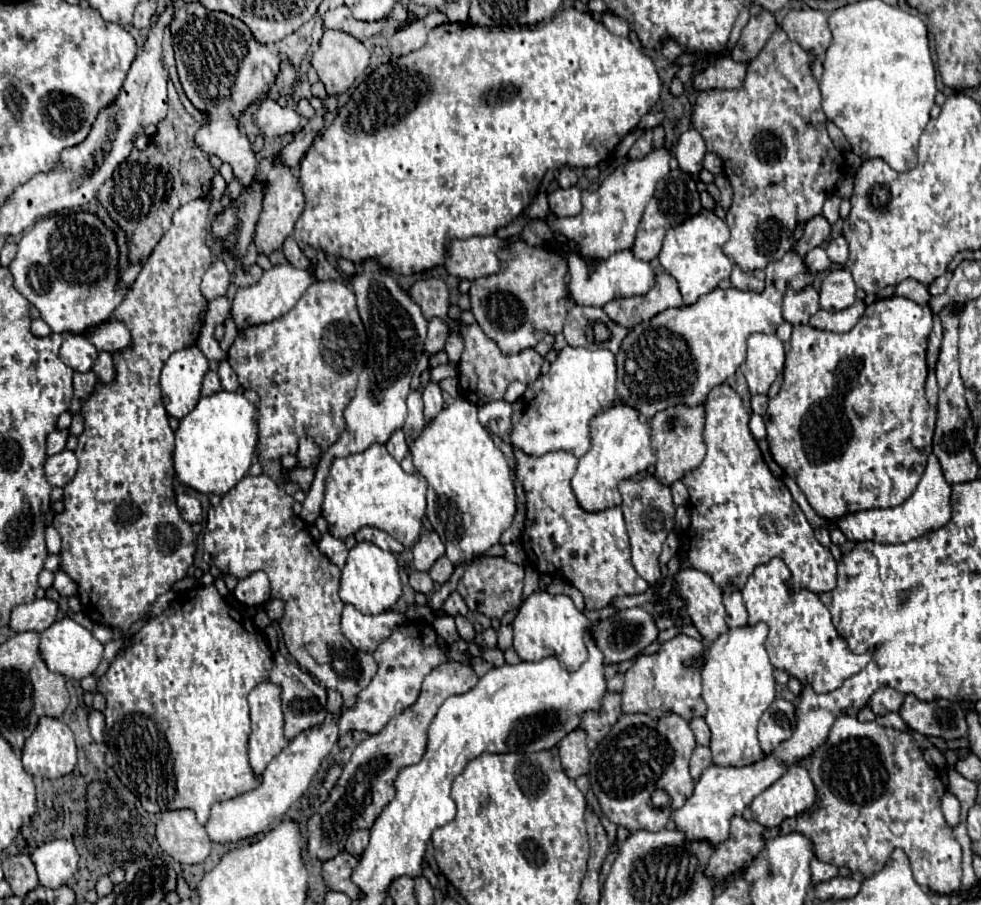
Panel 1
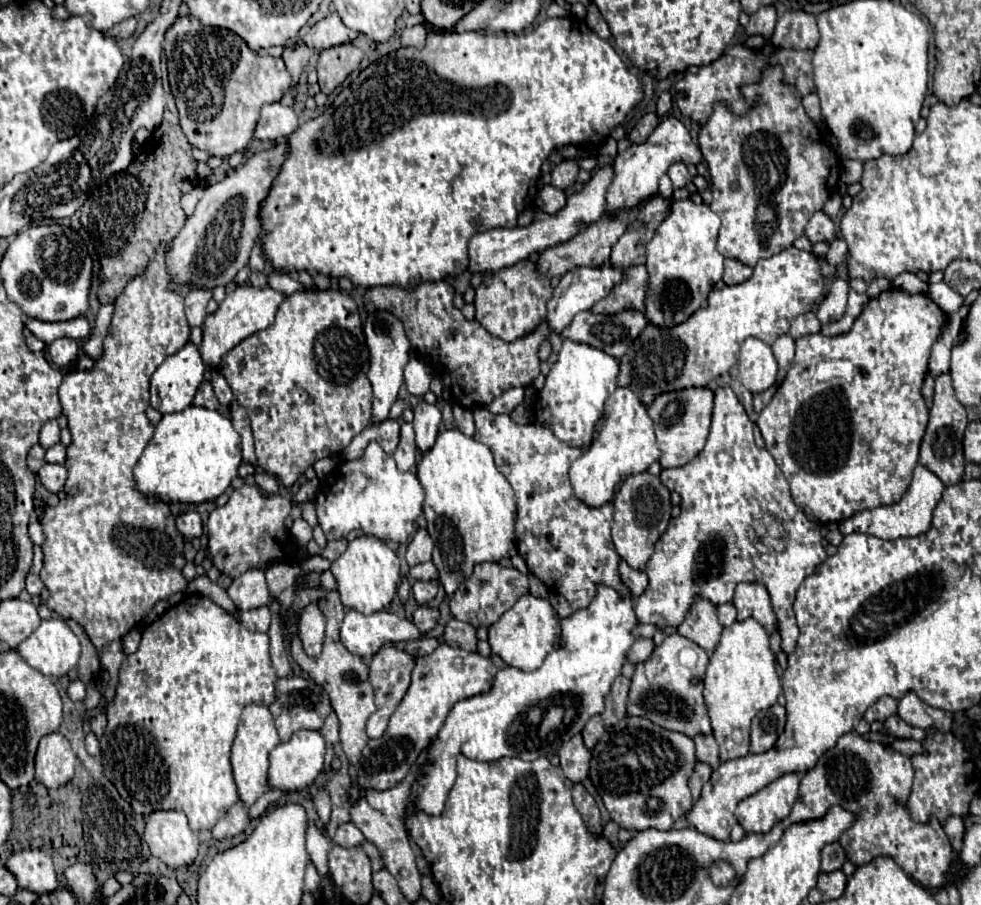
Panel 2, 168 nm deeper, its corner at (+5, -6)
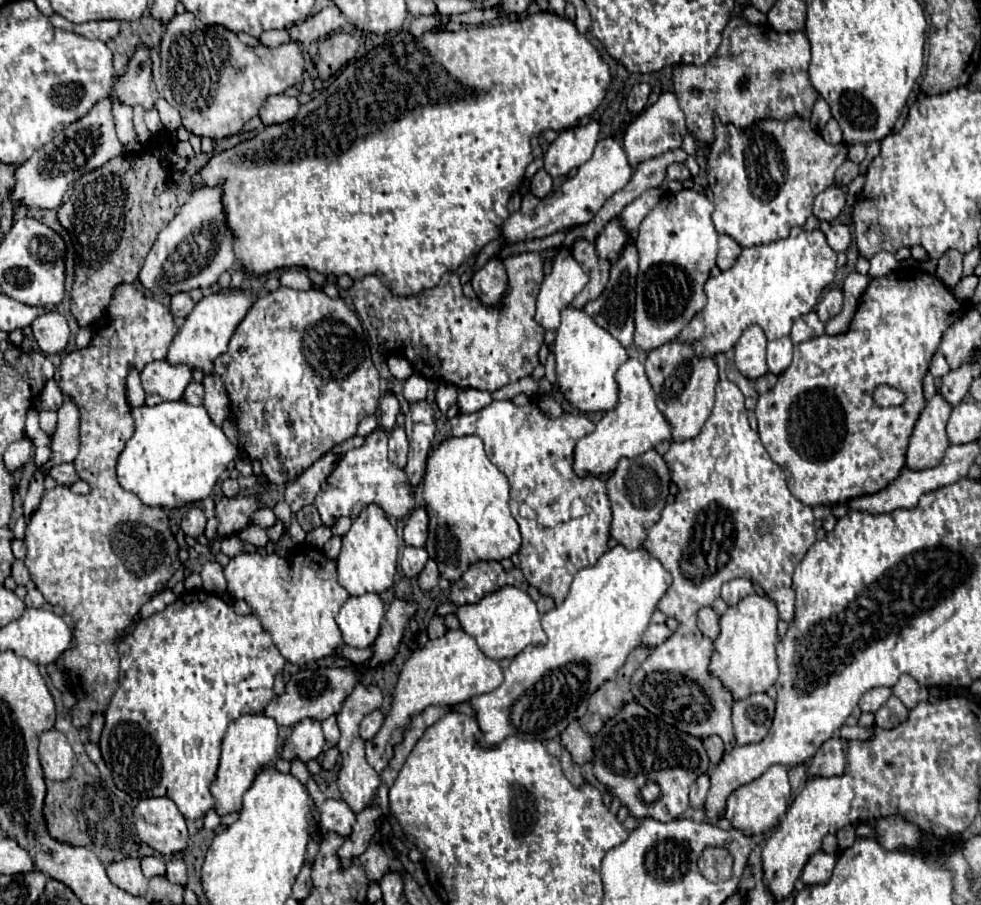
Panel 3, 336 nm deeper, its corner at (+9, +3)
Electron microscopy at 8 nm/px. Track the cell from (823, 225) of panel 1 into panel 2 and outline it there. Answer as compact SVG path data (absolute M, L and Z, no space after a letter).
M822 210L816 212L816 214L810 218L808 226L806 226L806 236L810 238L812 244L816 244L816 242L820 242L820 240L832 242L832 240L836 238L834 220L832 220L828 214L824 214Z

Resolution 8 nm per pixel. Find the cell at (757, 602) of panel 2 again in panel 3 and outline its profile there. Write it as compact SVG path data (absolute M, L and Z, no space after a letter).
M730 579L722 585L722 599L728 605L736 605L740 599L756 593L754 585L748 579Z

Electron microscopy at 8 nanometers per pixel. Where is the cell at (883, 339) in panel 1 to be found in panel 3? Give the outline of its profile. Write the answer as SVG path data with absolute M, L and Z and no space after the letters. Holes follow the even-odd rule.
M914 267L912 271L896 269L896 277L872 279L860 301L846 333L820 335L798 343L794 347L792 365L778 375L776 385L768 393L758 397L756 419L760 439L772 461L786 473L790 493L808 507L848 503L854 497L882 491L900 475L906 465L906 449L914 423L924 407L922 377L928 371L928 363L938 349L942 333L964 315L964 303L956 301L938 277ZM812 361L830 361L830 365L822 369L820 375L812 377L806 373ZM878 385L900 389L906 393L906 401L900 407L878 407L872 397Z

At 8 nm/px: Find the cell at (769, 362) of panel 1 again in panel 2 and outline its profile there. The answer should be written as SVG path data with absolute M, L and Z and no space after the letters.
M746 338L740 350L740 382L752 392L764 392L776 382L776 358L768 344L758 338Z

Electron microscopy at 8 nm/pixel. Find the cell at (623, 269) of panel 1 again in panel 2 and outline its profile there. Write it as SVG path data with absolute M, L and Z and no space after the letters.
M602 264L600 268L576 268L576 270L566 272L560 278L560 282L554 288L552 298L548 302L548 316L546 316L546 320L548 320L550 330L560 334L572 322L572 316L576 316L576 312L590 310L598 300L606 298L610 294L610 290L614 288L614 284L618 284L620 280L622 280L622 270L614 268L610 264Z

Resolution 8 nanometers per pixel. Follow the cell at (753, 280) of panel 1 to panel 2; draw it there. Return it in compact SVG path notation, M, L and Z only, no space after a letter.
M726 258L724 260L724 282L728 286L732 284L740 284L744 280L748 280L752 276L752 268L742 264L740 260L734 260L734 258Z

